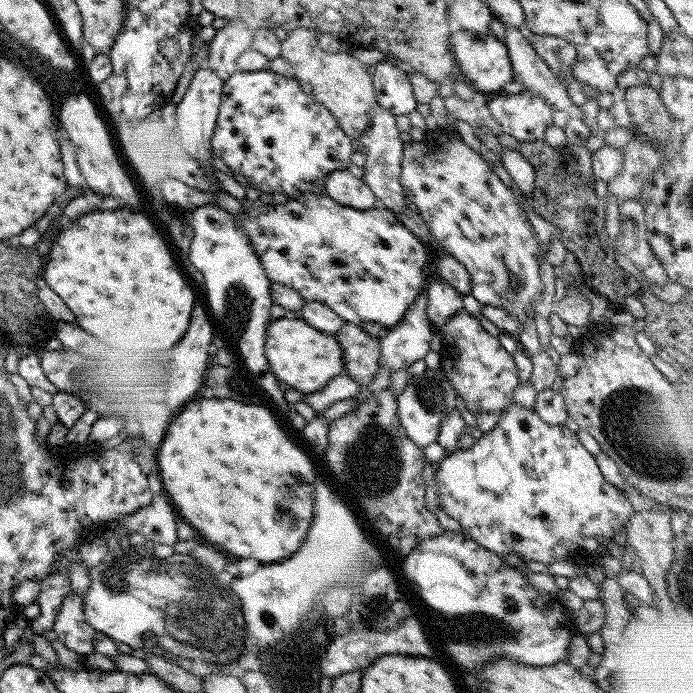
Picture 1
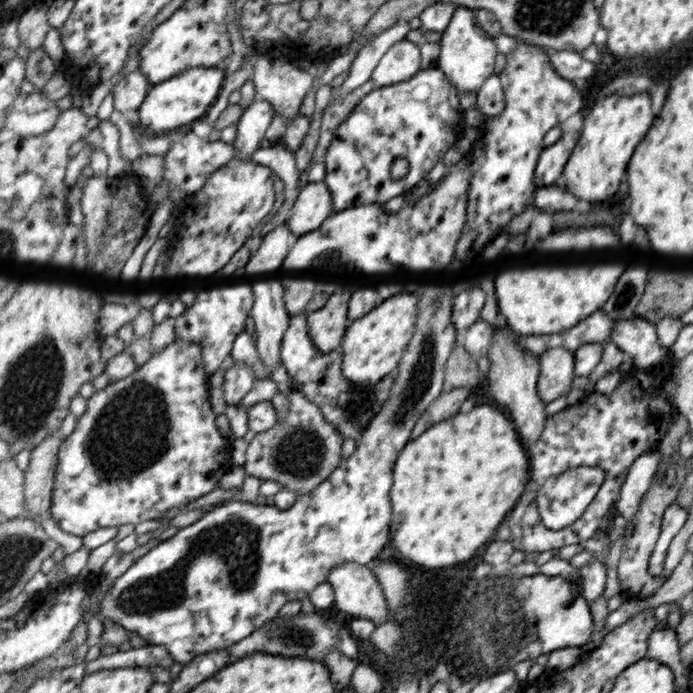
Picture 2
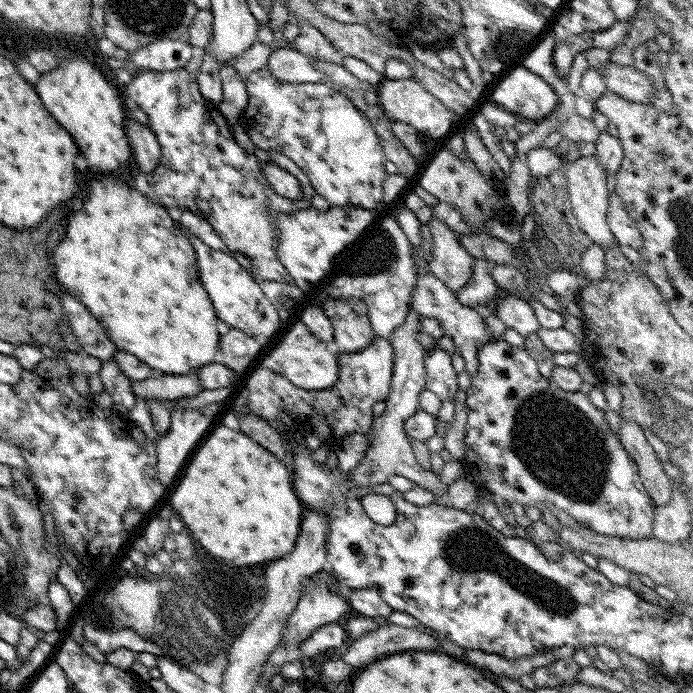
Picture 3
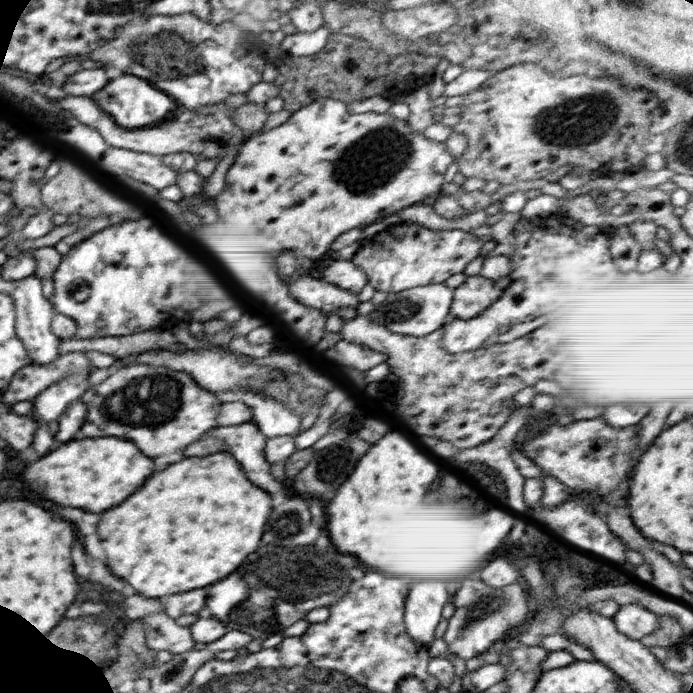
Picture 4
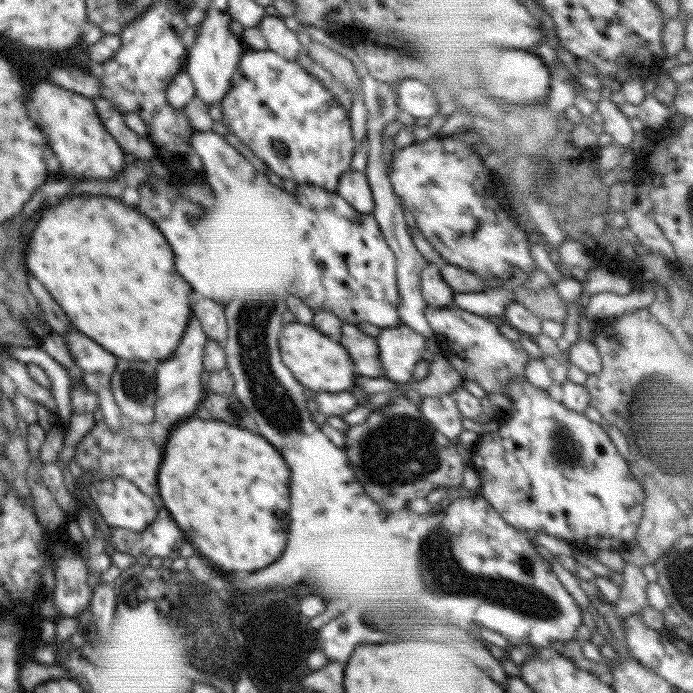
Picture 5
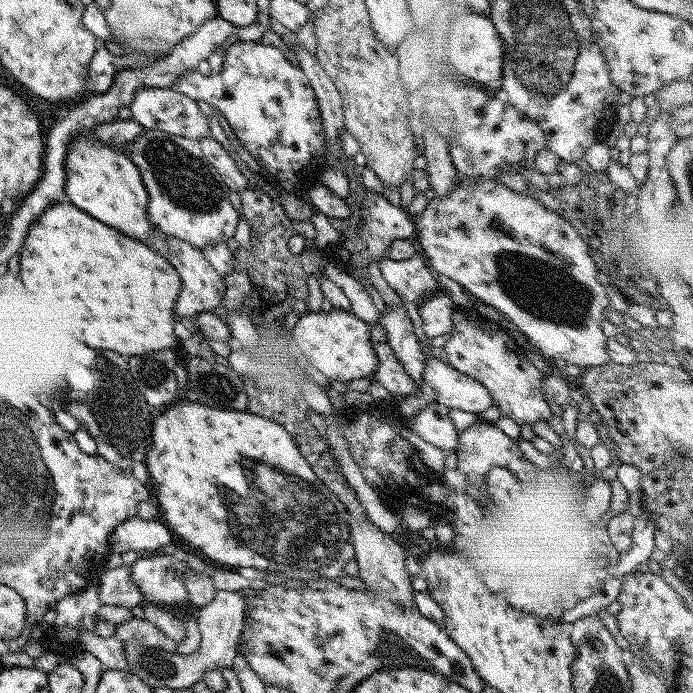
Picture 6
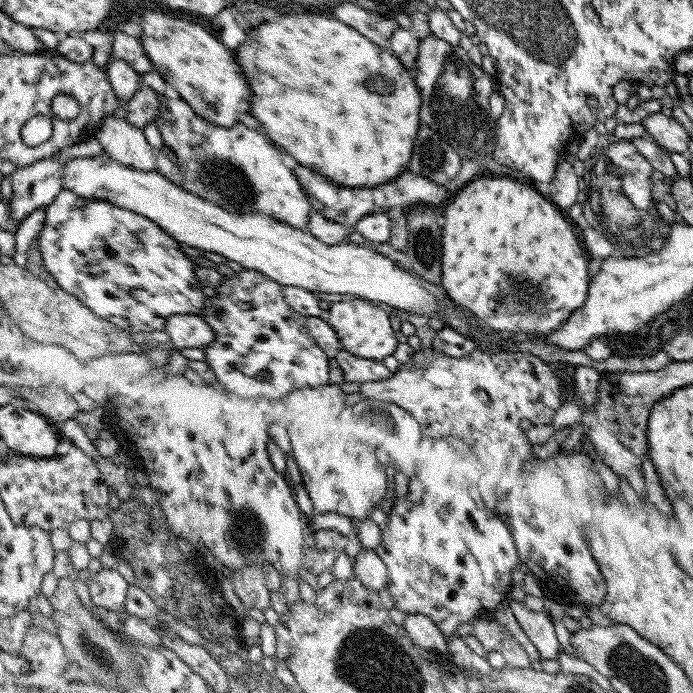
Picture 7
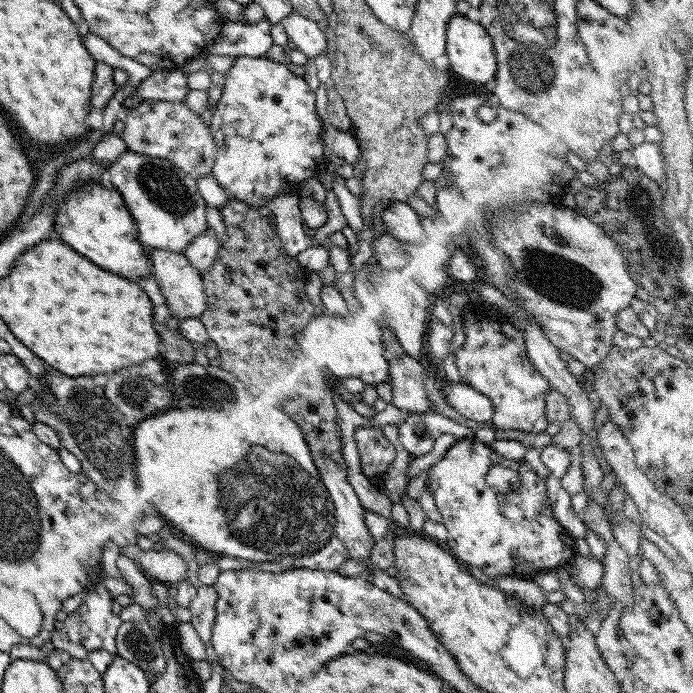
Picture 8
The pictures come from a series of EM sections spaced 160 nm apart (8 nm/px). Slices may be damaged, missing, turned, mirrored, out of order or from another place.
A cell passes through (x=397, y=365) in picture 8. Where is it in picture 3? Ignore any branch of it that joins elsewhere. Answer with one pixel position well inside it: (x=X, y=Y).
(x=352, y=332)

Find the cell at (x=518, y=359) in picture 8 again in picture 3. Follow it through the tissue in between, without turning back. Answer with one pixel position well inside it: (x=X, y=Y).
(x=433, y=299)

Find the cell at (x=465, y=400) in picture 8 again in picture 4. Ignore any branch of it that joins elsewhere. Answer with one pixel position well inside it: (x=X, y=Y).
(x=419, y=311)

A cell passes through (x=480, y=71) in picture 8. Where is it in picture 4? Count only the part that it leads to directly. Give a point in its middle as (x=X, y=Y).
(x=133, y=102)

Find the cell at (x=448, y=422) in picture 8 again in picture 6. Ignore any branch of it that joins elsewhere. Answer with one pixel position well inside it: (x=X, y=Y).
(x=434, y=426)

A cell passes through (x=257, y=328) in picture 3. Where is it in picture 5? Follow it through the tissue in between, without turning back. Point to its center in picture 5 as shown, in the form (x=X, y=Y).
(x=186, y=224)

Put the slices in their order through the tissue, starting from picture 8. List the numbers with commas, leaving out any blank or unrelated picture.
8, 6, 4, 7, 1, 5, 2, 3

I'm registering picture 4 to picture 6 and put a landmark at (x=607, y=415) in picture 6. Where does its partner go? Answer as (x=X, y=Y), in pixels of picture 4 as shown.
(x=513, y=172)

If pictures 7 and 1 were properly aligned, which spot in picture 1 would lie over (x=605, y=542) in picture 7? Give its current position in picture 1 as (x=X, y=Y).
(x=493, y=659)

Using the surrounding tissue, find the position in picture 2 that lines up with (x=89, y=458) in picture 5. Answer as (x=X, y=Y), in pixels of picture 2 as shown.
(x=615, y=435)

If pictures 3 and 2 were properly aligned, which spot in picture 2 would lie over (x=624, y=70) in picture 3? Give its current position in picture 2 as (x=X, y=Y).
(x=58, y=94)

